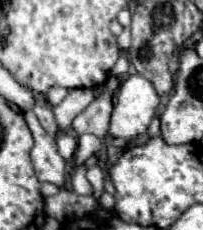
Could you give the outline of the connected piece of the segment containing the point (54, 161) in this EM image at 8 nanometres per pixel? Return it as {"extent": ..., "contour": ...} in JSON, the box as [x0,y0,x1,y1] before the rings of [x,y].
{"extent":[25,112,65,188],"contour":[[[33,112],[25,114],[25,122],[27,122],[27,126],[29,126],[31,134],[33,134],[33,140],[35,140],[35,144],[31,148],[31,162],[33,162],[37,178],[47,178],[47,182],[53,182],[59,188],[63,188],[63,182],[65,182],[65,160],[57,152],[55,138],[49,136],[41,128],[41,124],[35,118]]]}

